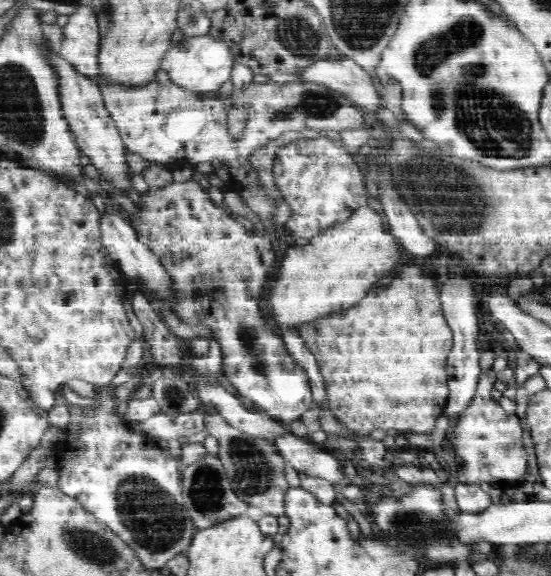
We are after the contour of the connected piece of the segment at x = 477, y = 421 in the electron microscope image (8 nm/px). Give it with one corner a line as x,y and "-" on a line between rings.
492,368
487,372
482,372
478,381
477,389
470,406
453,422
448,431
445,446
451,450
459,461
457,465
457,481
458,483
467,483
469,485
477,485
480,483
491,483
498,481
505,485
519,481
525,473
527,473
527,451
523,446
521,425
517,423
516,414
507,415
505,410
501,408
498,401
491,396
493,385
495,385
496,373

